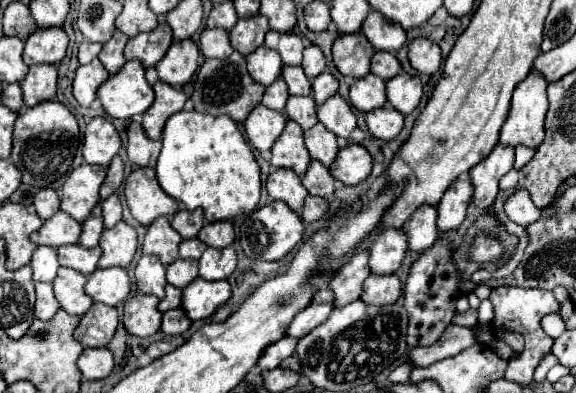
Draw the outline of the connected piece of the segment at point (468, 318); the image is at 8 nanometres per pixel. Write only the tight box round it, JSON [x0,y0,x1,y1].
[453,309,477,327]

